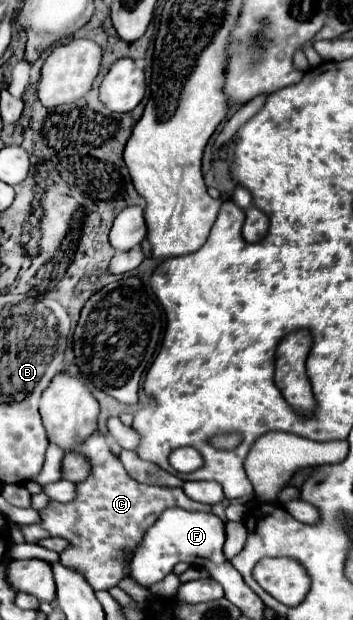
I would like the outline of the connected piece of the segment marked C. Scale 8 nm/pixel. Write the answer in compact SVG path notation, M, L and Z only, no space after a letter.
M94 433L88 441L84 441L78 453L86 455L92 463L88 479L78 483L78 497L72 503L52 501L40 513L40 525L22 525L22 531L28 543L38 543L48 537L68 539L70 549L60 555L62 565L84 575L84 579L94 591L110 589L126 577L126 551L136 549L146 529L158 519L158 515L166 507L184 507L188 511L212 511L210 505L192 501L182 487L156 487L132 479L120 459L110 451L102 433Z

